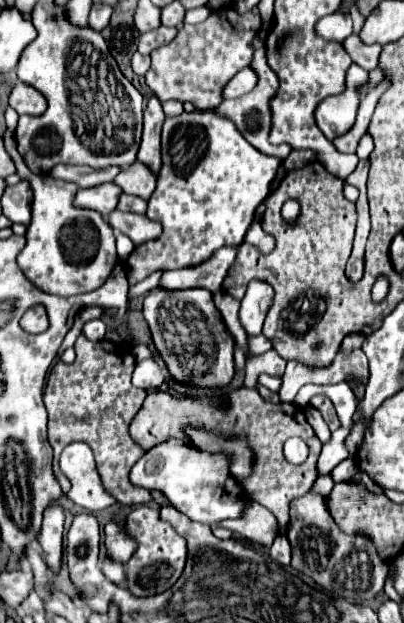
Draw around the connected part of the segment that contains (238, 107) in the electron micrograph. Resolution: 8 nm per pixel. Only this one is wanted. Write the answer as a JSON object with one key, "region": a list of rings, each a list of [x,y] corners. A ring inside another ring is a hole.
{"region":[[[264,47],[258,49],[258,51],[254,51],[250,69],[258,75],[256,87],[250,93],[238,97],[238,99],[224,101],[220,107],[216,107],[216,113],[222,113],[222,115],[230,117],[238,125],[238,131],[244,135],[244,139],[250,145],[254,145],[260,153],[272,155],[272,157],[278,157],[278,159],[286,159],[288,153],[292,151],[288,145],[270,145],[268,143],[268,133],[270,133],[270,105],[268,105],[268,101],[278,91],[278,77],[274,77],[274,71],[266,65],[266,51],[264,51]]]}

